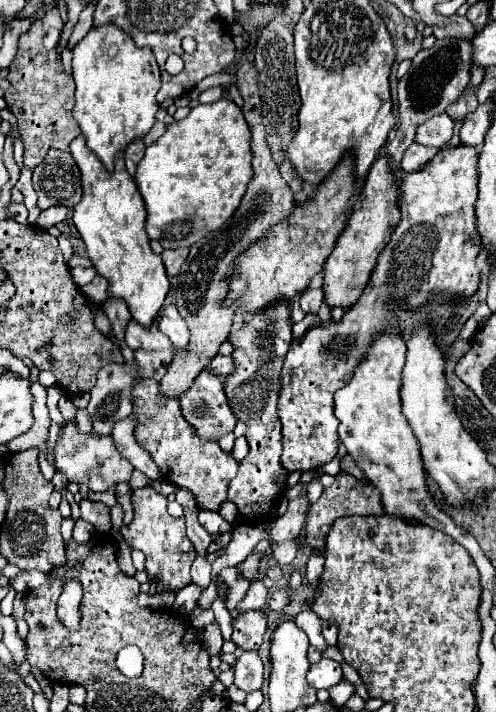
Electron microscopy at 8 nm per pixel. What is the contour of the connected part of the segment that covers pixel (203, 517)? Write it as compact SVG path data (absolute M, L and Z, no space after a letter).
M199 511L199 523L209 531L209 533L229 533L233 529L231 523L227 523L217 511Z

